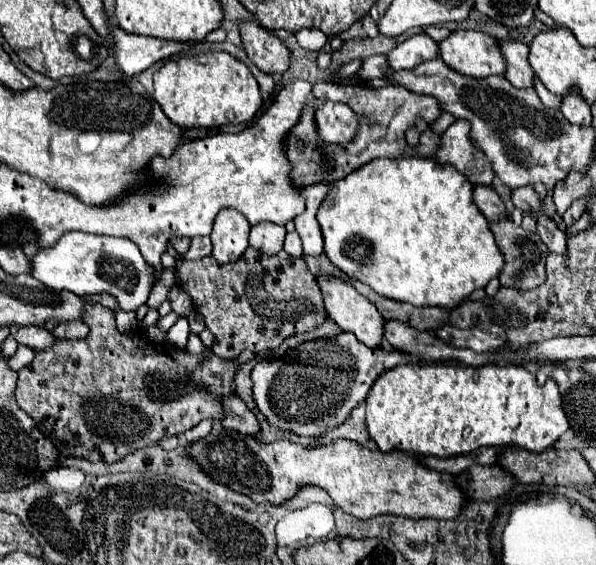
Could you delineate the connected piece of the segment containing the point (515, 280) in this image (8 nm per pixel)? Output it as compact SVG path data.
M506 220L506 222L492 222L490 224L492 232L494 232L494 238L496 238L496 244L500 248L500 252L504 254L504 268L500 272L500 284L506 286L506 288L516 288L516 290L532 290L532 288L538 288L544 280L546 280L546 254L548 254L548 248L546 244L540 240L538 234L528 234L524 232L520 226L516 226L512 220Z

